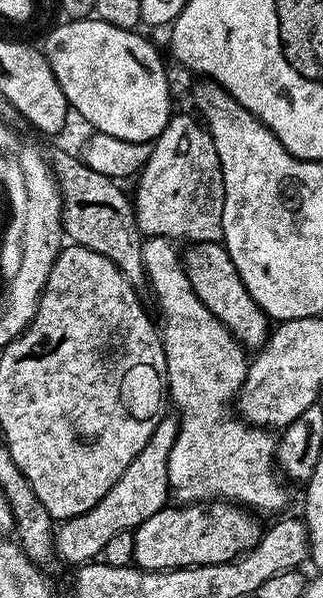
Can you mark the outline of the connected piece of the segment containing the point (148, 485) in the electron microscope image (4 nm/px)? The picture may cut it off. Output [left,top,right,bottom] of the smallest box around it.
[54,418,178,565]

